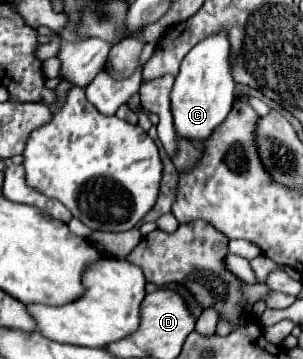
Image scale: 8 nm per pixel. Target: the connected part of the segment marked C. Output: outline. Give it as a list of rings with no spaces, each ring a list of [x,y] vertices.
[[[218,33],[200,41],[184,57],[180,73],[174,81],[174,89],[170,93],[174,129],[180,139],[206,141],[232,111],[232,103],[236,99],[236,83],[230,73],[228,47],[228,37],[224,33]]]

